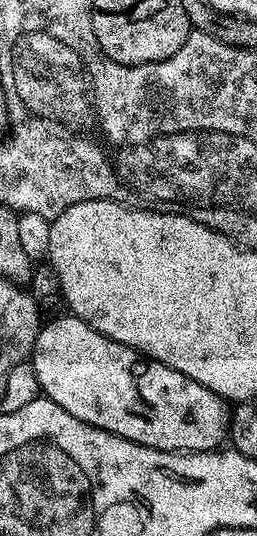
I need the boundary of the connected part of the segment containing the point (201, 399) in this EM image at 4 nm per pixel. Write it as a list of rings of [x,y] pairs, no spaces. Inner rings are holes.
[[[65,315],[60,317],[59,320],[52,321],[51,324],[43,323],[39,327],[38,337],[34,343],[32,363],[38,379],[38,387],[45,399],[56,402],[56,406],[64,406],[64,410],[68,410],[68,414],[72,414],[72,418],[80,418],[80,422],[88,422],[100,430],[108,430],[120,438],[128,438],[132,442],[155,448],[161,452],[213,452],[223,447],[230,427],[231,409],[228,407],[227,401],[221,400],[216,394],[212,394],[212,390],[208,390],[206,386],[200,386],[198,382],[192,382],[192,378],[180,374],[178,370],[172,370],[160,362],[150,360],[147,356],[140,355],[136,350],[132,350],[128,346],[100,334],[94,328],[88,327],[78,316]]]

